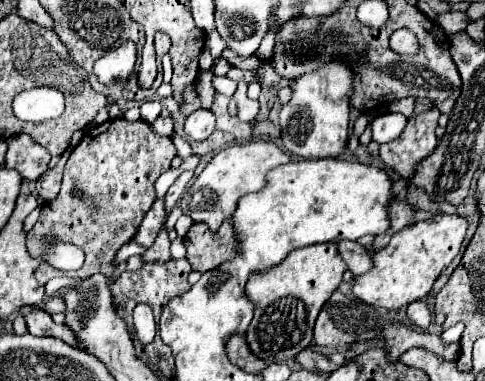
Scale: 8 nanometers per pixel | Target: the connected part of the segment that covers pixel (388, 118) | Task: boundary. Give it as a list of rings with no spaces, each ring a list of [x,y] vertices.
[[[393,112],[381,114],[373,122],[373,140],[379,144],[389,142],[397,138],[397,134],[401,134],[405,124],[407,124],[407,118],[403,114],[393,114]]]

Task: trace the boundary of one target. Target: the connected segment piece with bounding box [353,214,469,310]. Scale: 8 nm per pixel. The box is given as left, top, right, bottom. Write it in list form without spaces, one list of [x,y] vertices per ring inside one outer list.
[[[437,214],[431,220],[411,224],[391,236],[391,242],[381,252],[373,254],[373,270],[355,278],[353,294],[371,306],[383,306],[397,310],[409,306],[415,300],[425,298],[439,274],[453,262],[465,240],[469,220],[461,214],[443,216]]]

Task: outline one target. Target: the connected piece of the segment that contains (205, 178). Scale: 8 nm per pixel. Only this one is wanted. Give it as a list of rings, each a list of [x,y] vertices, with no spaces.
[[[251,140],[245,144],[235,144],[219,154],[215,154],[195,182],[183,192],[181,208],[183,214],[191,216],[195,222],[205,222],[213,232],[221,226],[225,218],[231,218],[237,210],[237,200],[249,192],[257,192],[267,184],[267,172],[289,162],[291,156],[285,154],[271,140]]]

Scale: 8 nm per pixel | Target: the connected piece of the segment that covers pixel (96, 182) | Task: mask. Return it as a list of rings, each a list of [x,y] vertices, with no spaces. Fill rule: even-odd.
[[[109,118],[99,126],[87,128],[67,160],[59,196],[43,204],[39,222],[27,234],[27,248],[33,258],[41,258],[51,250],[51,242],[45,238],[55,238],[79,246],[85,252],[85,264],[79,270],[65,272],[43,262],[35,272],[35,280],[43,286],[53,276],[89,278],[97,272],[111,276],[115,270],[111,264],[117,250],[135,236],[145,212],[155,202],[153,184],[165,170],[169,170],[175,156],[177,150],[171,138],[157,136],[143,120],[129,122],[125,118]],[[73,182],[81,184],[83,198],[71,196]]]

